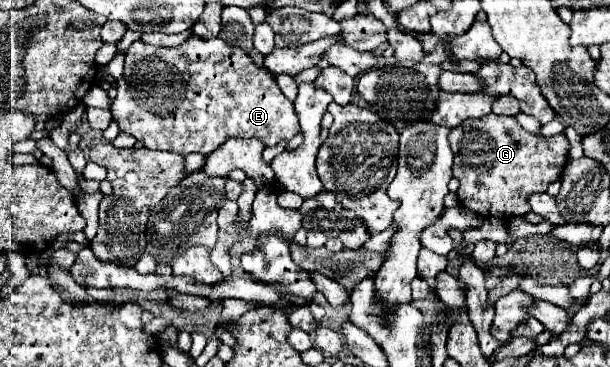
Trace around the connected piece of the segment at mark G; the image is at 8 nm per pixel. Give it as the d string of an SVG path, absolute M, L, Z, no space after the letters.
M488 113L480 119L466 119L460 127L454 127L450 131L450 147L454 153L454 167L452 167L454 177L460 181L460 189L458 189L460 205L468 207L470 211L482 217L500 217L500 219L526 215L530 211L528 195L546 191L546 187L560 177L568 153L568 141L564 135L554 135L550 139L544 139L524 131L512 117L494 115L494 113Z

